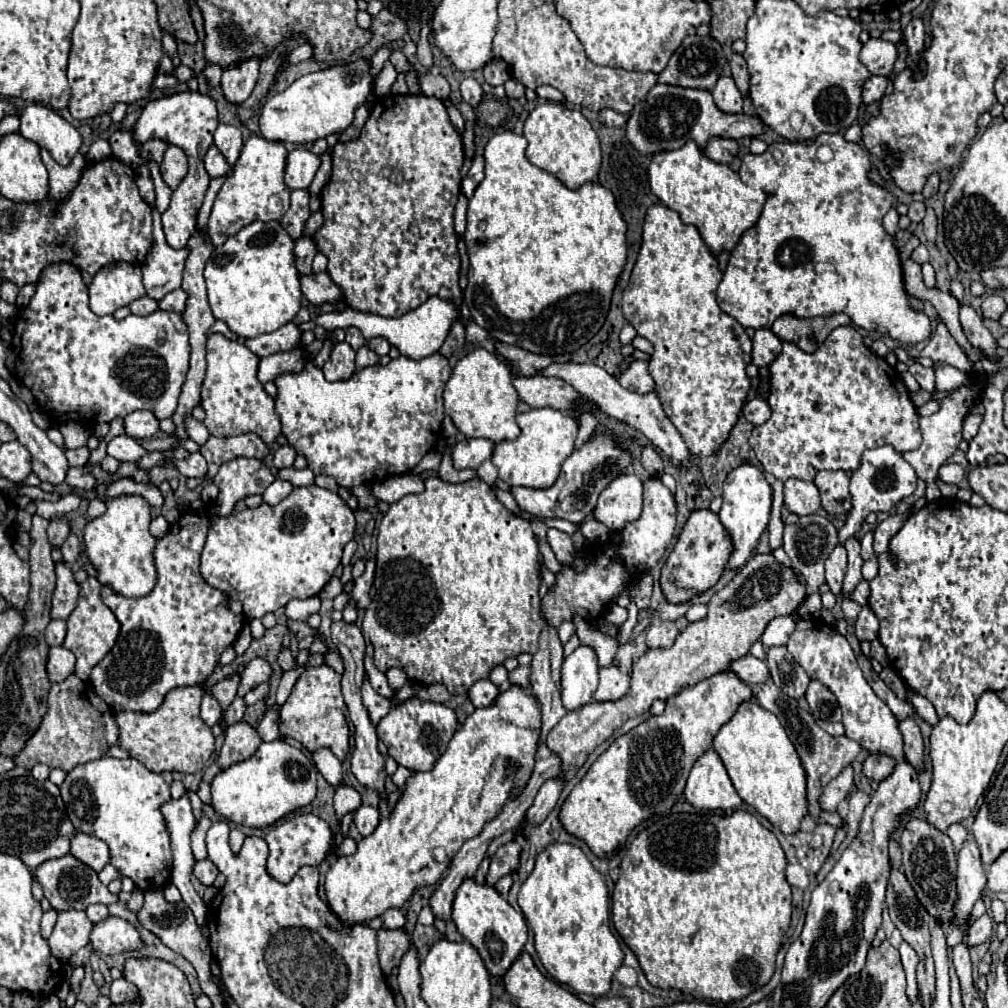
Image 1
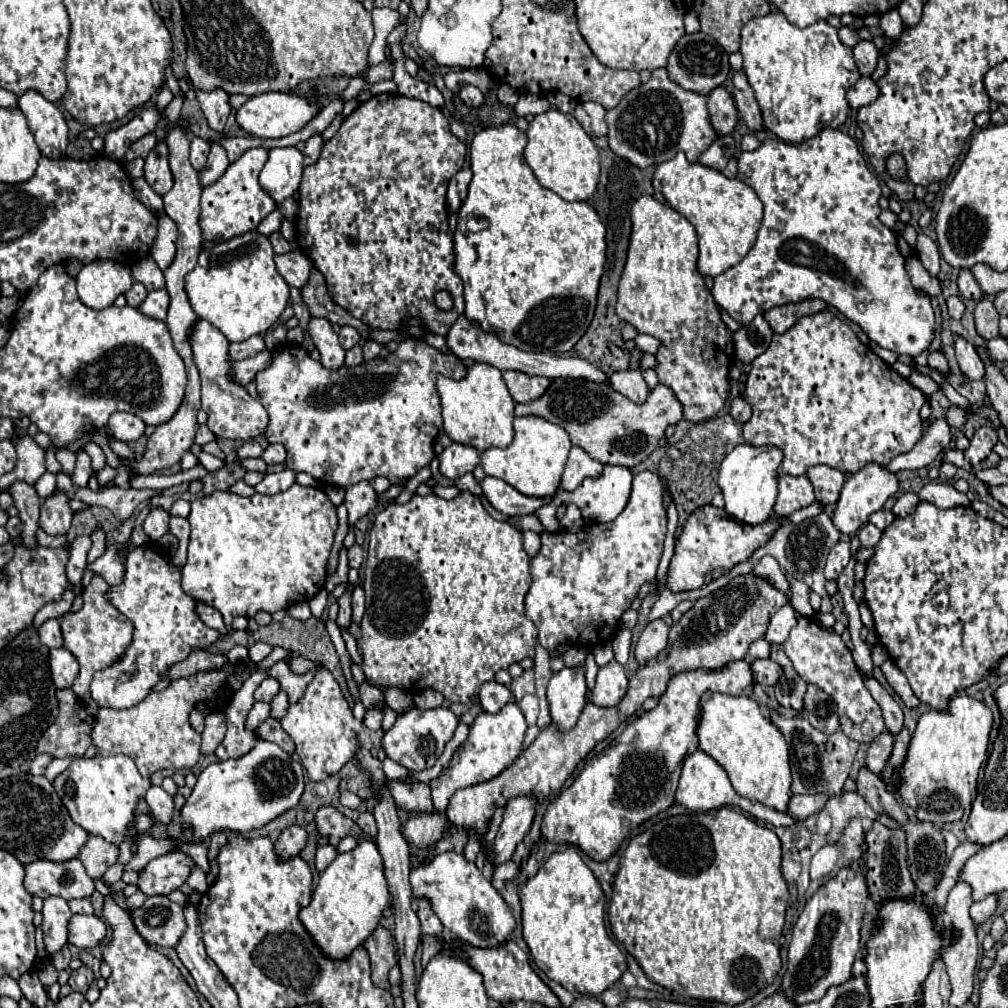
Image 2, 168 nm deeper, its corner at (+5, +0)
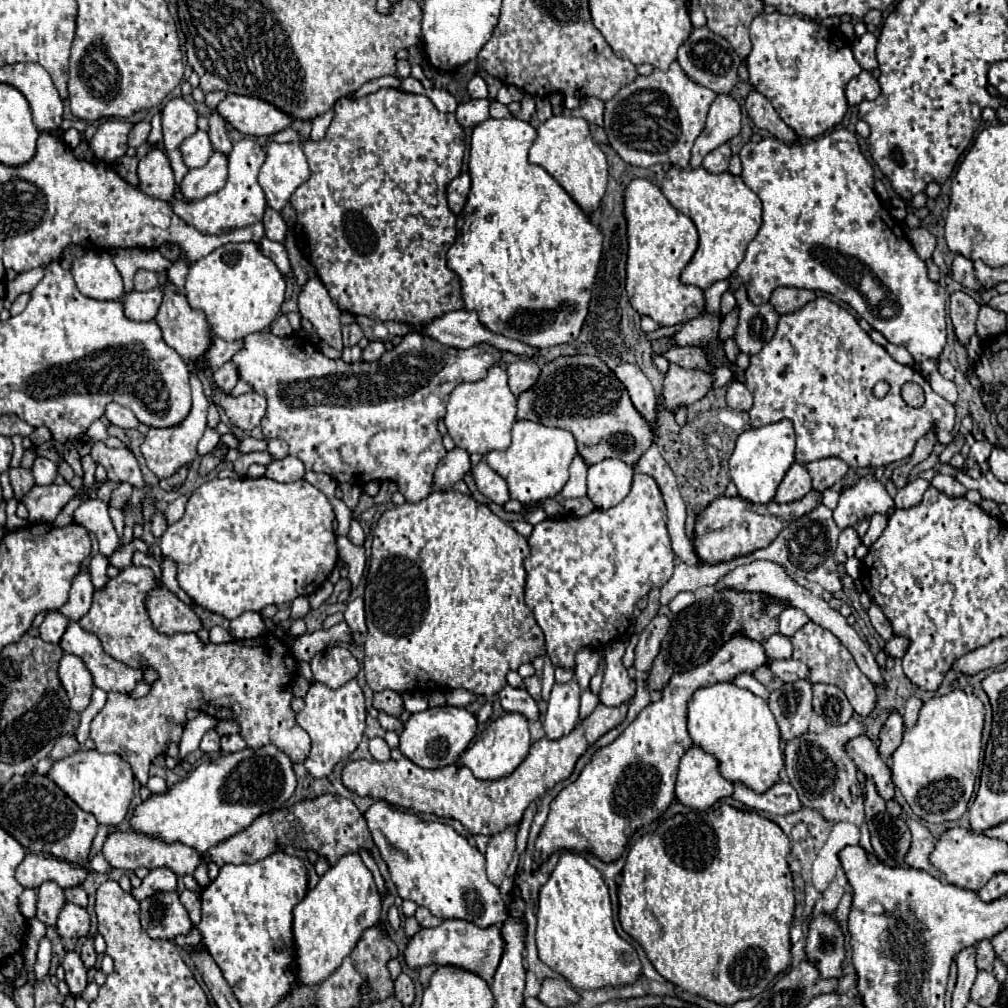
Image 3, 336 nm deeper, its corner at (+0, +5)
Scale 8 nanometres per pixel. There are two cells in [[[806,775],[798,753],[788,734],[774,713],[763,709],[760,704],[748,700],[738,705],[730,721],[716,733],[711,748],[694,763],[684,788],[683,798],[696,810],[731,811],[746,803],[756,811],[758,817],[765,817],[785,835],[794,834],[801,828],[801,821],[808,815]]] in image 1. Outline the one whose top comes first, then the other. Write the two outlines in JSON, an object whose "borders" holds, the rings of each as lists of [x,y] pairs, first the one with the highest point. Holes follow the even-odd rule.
{"borders":[[[[754,699],[740,703],[734,716],[714,736],[711,748],[714,748],[718,757],[722,759],[728,776],[736,792],[743,799],[743,803],[751,806],[760,819],[765,817],[785,835],[800,830],[801,821],[808,815],[806,775],[792,740],[788,738],[786,730],[774,713],[763,709]]],[[[714,748],[708,749],[694,763],[683,798],[696,810],[705,811],[736,810],[743,803]]]]}

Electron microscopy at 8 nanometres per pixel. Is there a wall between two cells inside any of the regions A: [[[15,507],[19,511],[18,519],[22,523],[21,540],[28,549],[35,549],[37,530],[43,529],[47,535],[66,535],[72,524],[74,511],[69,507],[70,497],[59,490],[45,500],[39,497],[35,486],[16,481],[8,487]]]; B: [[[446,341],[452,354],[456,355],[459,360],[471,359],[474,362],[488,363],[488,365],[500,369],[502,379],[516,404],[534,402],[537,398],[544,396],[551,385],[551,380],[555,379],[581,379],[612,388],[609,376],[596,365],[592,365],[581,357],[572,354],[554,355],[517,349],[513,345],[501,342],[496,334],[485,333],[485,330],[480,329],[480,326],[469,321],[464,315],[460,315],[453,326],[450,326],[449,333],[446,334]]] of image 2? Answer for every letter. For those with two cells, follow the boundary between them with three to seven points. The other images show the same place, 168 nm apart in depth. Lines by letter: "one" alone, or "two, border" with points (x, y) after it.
A: two, border (42, 500), (37, 518), (40, 527)
B: two, border (502, 372), (512, 369), (527, 374), (546, 376), (550, 380)

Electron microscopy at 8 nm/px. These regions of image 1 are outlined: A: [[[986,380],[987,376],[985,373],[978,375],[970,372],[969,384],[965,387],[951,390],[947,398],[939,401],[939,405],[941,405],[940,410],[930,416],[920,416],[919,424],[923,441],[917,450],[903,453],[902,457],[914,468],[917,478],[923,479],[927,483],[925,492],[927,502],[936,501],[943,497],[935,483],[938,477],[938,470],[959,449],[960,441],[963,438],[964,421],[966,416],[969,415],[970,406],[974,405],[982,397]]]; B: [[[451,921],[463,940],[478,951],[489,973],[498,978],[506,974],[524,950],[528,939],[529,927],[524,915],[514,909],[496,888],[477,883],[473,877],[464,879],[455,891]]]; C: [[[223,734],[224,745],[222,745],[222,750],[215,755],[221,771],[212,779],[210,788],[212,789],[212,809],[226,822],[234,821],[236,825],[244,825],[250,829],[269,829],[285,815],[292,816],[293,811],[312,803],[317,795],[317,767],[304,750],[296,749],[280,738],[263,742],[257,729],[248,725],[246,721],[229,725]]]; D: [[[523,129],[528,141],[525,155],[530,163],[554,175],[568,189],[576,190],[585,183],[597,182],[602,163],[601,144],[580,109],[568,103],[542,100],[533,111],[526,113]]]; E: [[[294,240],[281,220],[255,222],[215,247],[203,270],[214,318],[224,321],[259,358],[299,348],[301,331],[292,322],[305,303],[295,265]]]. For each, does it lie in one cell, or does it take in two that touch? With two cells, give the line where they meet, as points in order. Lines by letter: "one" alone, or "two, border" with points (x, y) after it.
A: one
B: one
C: two, border (262, 741), (248, 758), (234, 762), (221, 769)
D: one
E: two, border (291, 322), (286, 322), (269, 332), (243, 340)

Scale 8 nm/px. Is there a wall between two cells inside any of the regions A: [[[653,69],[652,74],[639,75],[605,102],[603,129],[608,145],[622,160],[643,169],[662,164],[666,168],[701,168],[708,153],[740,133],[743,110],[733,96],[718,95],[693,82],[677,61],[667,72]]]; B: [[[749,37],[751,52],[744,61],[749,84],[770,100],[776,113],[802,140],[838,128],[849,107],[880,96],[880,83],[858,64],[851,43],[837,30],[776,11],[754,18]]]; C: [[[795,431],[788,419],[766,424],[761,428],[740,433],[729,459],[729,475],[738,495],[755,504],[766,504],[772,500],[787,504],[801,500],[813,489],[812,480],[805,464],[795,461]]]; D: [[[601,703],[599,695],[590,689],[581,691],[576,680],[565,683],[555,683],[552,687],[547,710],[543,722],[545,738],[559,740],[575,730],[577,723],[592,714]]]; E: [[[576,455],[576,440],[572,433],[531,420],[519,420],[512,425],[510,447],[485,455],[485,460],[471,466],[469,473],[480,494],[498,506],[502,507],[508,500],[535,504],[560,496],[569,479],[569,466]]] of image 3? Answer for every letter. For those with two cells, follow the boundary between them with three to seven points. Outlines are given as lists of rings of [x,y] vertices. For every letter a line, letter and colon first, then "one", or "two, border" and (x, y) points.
A: two, border (718, 96), (711, 102), (703, 128), (691, 146), (688, 160), (689, 166)
B: two, border (862, 68), (845, 85), (844, 95), (849, 106)
C: two, border (795, 461), (777, 485), (773, 499)
D: two, border (581, 691), (578, 708), (579, 720)
E: two, border (484, 461), (505, 482), (511, 499)

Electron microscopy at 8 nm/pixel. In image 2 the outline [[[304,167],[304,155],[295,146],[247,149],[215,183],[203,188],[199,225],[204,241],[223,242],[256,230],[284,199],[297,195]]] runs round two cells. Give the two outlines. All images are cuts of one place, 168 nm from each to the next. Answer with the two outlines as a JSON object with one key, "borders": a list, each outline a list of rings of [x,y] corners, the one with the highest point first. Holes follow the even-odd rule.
{"borders":[[[[260,146],[247,149],[237,161],[230,163],[227,171],[215,183],[203,188],[199,225],[204,241],[223,242],[256,230],[267,215],[279,208],[259,183],[259,174],[266,161],[269,161],[268,149]]],[[[295,146],[270,149],[259,183],[280,206],[284,199],[297,195],[304,167],[304,155]]]]}

